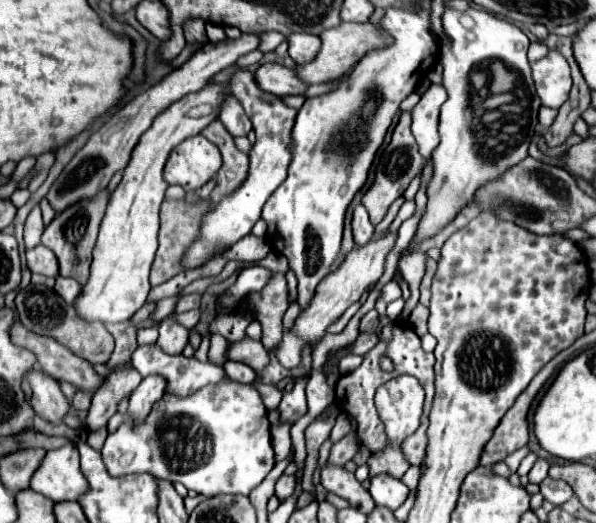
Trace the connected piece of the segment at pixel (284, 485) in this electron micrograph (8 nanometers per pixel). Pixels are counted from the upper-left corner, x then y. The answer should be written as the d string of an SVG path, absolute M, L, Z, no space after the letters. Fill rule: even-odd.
M282 474L282 476L278 478L278 482L276 482L276 496L278 496L278 500L282 502L282 500L286 500L288 496L292 496L294 488L296 488L296 476L286 476L286 474Z

